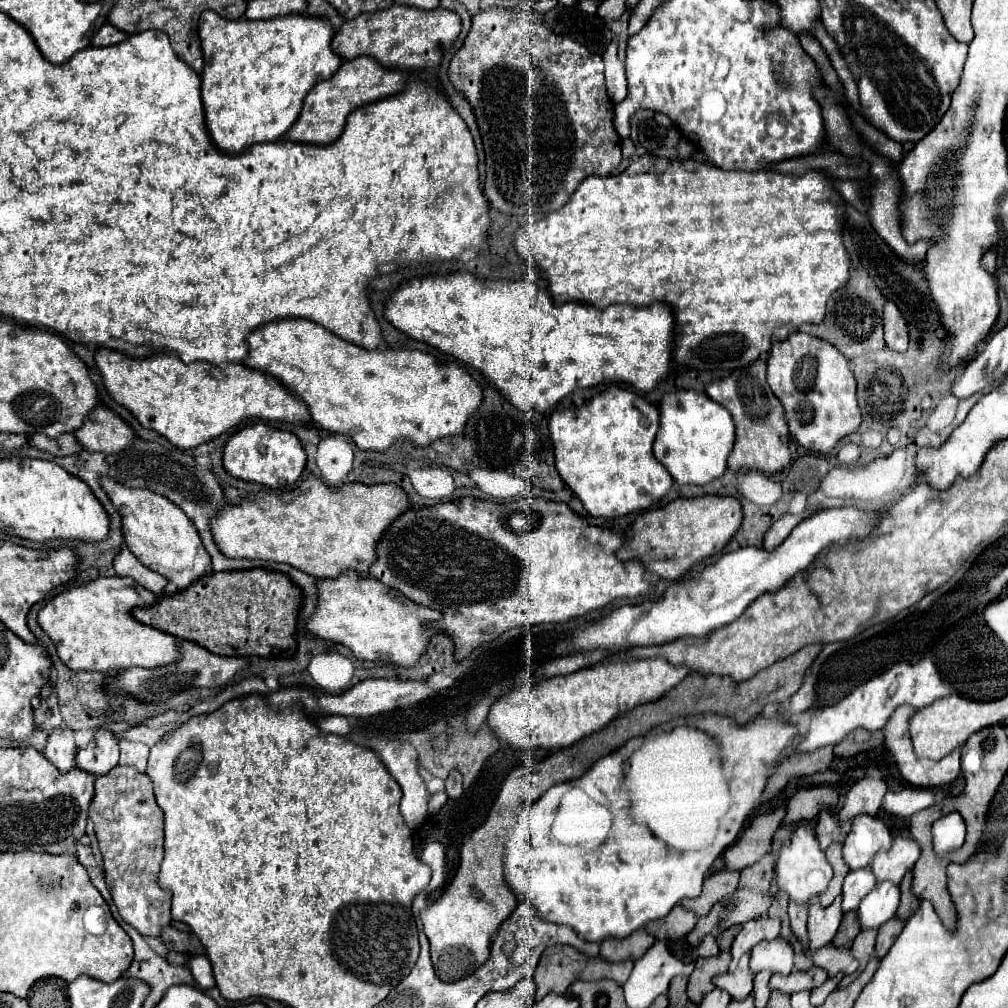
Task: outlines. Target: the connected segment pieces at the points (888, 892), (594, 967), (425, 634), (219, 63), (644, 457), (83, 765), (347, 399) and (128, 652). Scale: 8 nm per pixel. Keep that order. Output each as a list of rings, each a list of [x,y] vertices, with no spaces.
[[[876,883],[872,893],[862,899],[858,907],[858,923],[866,929],[880,929],[888,919],[896,915],[900,903],[900,889],[894,883]]]
[[[570,951],[568,955],[564,953],[566,961],[562,963],[538,963],[536,967],[536,973],[534,973],[534,983],[536,983],[536,1001],[544,999],[548,993],[560,993],[564,995],[568,985],[578,981],[578,979],[604,979],[604,977],[610,977],[614,979],[618,985],[622,985],[634,963],[628,961],[628,963],[608,963],[600,957],[596,959],[590,959],[578,951]]]
[[[346,571],[336,579],[320,581],[320,601],[316,615],[308,621],[308,631],[320,639],[346,645],[356,659],[386,661],[398,667],[412,667],[430,645],[428,619],[440,619],[442,613],[406,599],[378,579],[360,579]]]
[[[204,11],[198,21],[198,33],[204,51],[204,71],[202,71],[202,103],[206,115],[206,129],[214,145],[230,155],[242,153],[254,143],[278,141],[294,125],[302,111],[302,101],[308,91],[332,77],[340,65],[342,57],[332,51],[334,27],[330,19],[302,13],[278,15],[274,19],[224,19],[216,11]]]
[[[608,387],[582,407],[552,413],[550,435],[554,441],[556,469],[576,497],[584,501],[584,509],[592,517],[618,519],[646,511],[650,503],[670,491],[672,475],[668,475],[668,469],[652,453],[658,427],[660,411],[622,387]]]
[[[96,729],[86,747],[76,751],[76,767],[94,775],[106,775],[118,765],[118,735],[108,729]]]
[[[284,319],[268,323],[248,335],[248,345],[250,355],[246,365],[280,379],[292,393],[302,397],[314,423],[330,433],[340,433],[354,439],[362,451],[384,453],[404,441],[414,447],[424,447],[448,435],[458,435],[482,403],[480,385],[454,361],[440,363],[430,353],[394,351],[388,347],[384,351],[364,351],[362,347],[336,337],[314,321]]]
[[[98,577],[86,585],[76,585],[70,587],[68,591],[58,593],[52,601],[48,601],[42,611],[38,613],[38,625],[46,631],[46,635],[56,643],[58,657],[64,661],[66,667],[74,671],[98,671],[98,673],[108,673],[108,671],[122,671],[130,667],[162,667],[168,663],[176,663],[182,659],[180,643],[176,637],[156,631],[154,627],[144,627],[140,621],[134,619],[132,611],[136,607],[146,609],[156,603],[156,595],[150,593],[148,589],[140,587],[134,583],[130,577]]]

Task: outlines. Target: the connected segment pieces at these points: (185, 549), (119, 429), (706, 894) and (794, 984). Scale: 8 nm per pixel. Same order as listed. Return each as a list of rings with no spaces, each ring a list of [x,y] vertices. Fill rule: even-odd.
[[[102,479],[104,491],[108,491],[108,497],[118,507],[122,515],[122,527],[124,527],[124,539],[128,549],[152,571],[164,575],[170,585],[174,585],[178,591],[184,591],[190,587],[196,579],[204,577],[206,573],[212,573],[212,559],[208,551],[202,545],[202,539],[194,527],[194,523],[176,507],[172,501],[164,499],[162,495],[156,495],[154,491],[144,489],[130,489],[114,479]]]
[[[98,405],[96,411],[92,411],[92,417],[88,417],[88,423],[76,431],[76,439],[88,451],[120,453],[134,443],[136,431],[118,413]]]
[[[722,869],[720,873],[710,875],[704,885],[702,885],[702,893],[696,899],[684,899],[682,907],[686,911],[696,913],[698,917],[704,917],[710,913],[710,909],[724,897],[724,895],[732,895],[736,891],[738,885],[738,871],[726,871]]]
[[[812,967],[808,971],[796,971],[796,973],[790,973],[786,977],[782,975],[772,975],[770,979],[770,989],[774,991],[780,991],[784,995],[792,995],[792,993],[798,993],[798,991],[810,991],[814,987],[820,987],[824,981],[828,979],[828,975],[824,971],[820,971],[818,967]]]

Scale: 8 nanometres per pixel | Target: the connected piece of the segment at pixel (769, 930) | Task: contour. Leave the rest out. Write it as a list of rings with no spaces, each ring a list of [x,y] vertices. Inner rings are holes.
[[[762,915],[762,917],[756,917],[748,923],[744,923],[742,931],[736,935],[734,943],[732,943],[732,963],[730,963],[730,971],[736,969],[738,965],[738,959],[752,951],[754,945],[758,945],[760,941],[772,941],[776,939],[780,933],[780,919],[770,919],[768,915]]]

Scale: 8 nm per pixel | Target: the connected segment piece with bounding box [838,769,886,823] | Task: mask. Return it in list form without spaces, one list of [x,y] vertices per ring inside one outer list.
[[[872,769],[872,773],[860,779],[846,795],[846,801],[838,813],[838,821],[846,823],[858,815],[876,815],[886,793],[884,775],[880,769]]]

